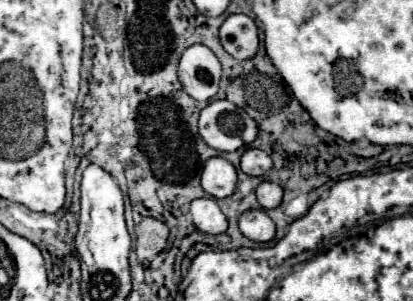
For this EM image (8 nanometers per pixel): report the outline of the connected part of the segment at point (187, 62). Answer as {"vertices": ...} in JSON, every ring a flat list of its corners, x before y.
{"vertices":[[190,45,182,53,178,79,184,91,196,101,210,101,218,91,220,77,222,65,206,45]]}

